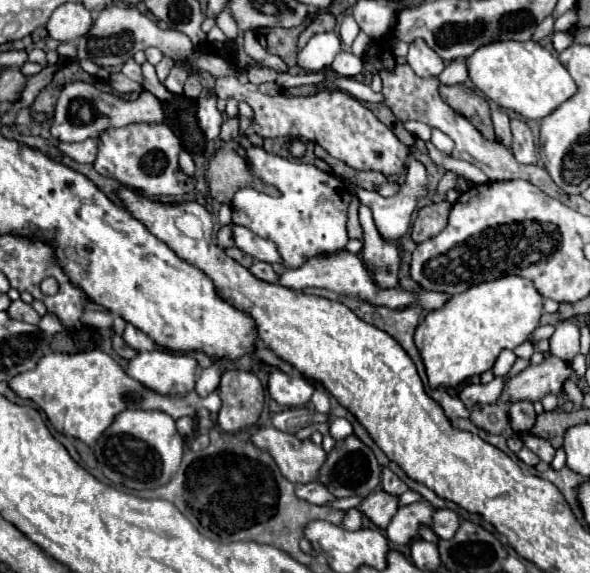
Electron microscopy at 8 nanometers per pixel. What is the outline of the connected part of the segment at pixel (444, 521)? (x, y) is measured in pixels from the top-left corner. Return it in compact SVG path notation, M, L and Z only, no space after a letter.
M439 509L433 517L433 527L431 529L439 535L439 539L449 539L459 529L459 515L451 509Z

